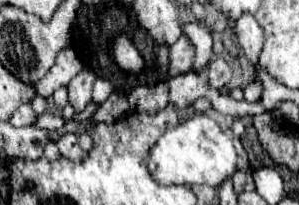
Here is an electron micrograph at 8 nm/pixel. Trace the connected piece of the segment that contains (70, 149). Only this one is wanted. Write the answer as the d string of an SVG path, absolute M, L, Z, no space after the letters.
M73 133L61 135L61 139L57 141L57 145L59 145L61 155L67 157L67 159L71 159L71 161L83 161L85 155L87 155L85 151L81 151L81 147L79 147L79 143L77 143L77 137L75 137Z

